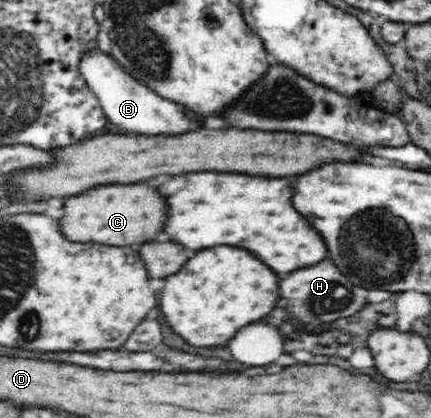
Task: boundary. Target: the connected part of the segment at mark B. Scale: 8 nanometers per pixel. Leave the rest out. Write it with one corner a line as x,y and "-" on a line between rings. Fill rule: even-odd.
99,49
91,50
83,58
83,62
79,63
79,73
86,78
91,92
97,95
110,129
141,135
175,135
197,130
193,120
183,111
182,105
159,96
148,86
129,76
113,55
109,56

